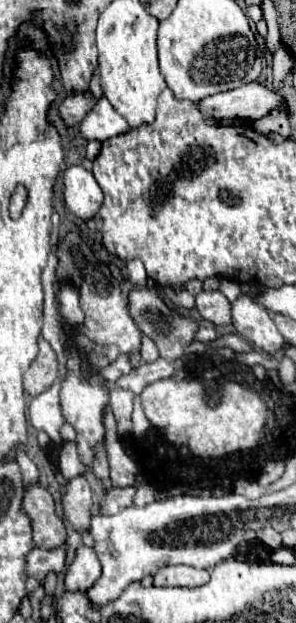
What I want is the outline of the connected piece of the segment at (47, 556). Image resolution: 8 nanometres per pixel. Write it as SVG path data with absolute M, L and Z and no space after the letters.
M55 547L55 549L33 549L27 555L27 575L39 579L41 583L49 573L61 575L65 571L65 553L67 547Z

